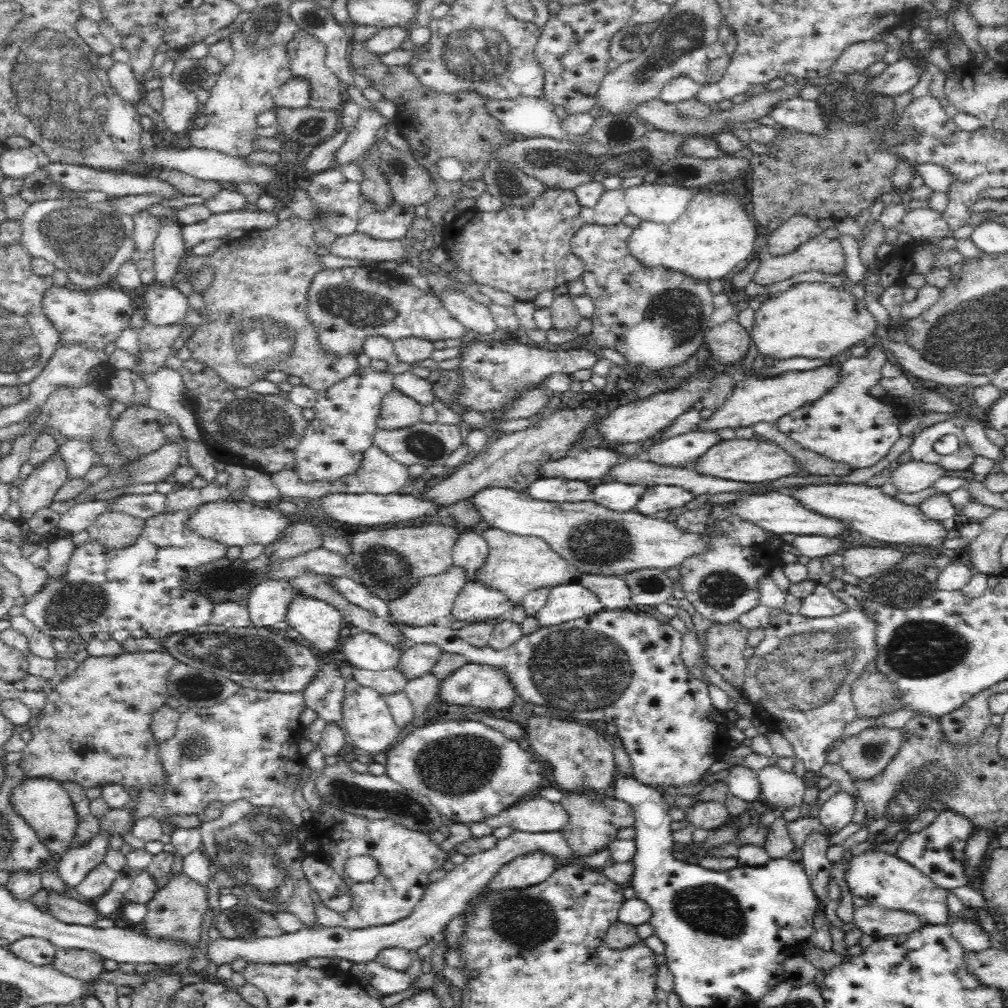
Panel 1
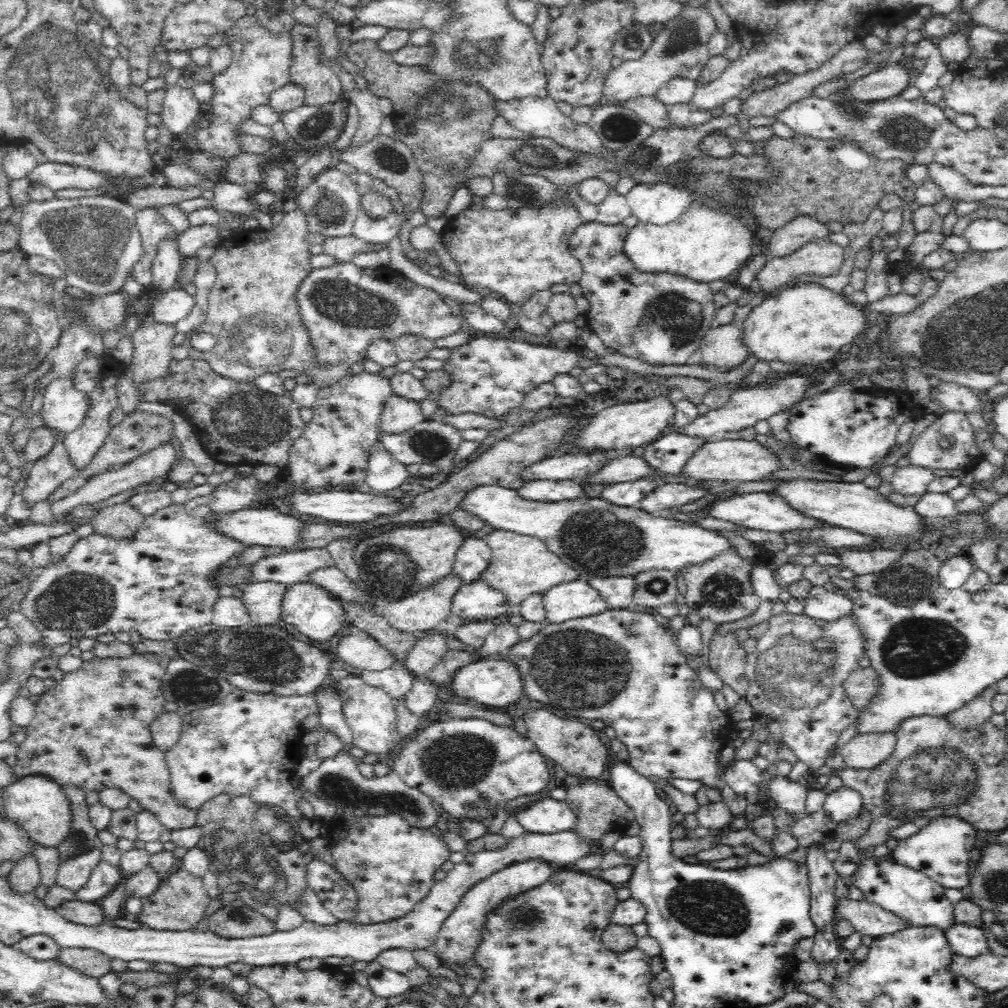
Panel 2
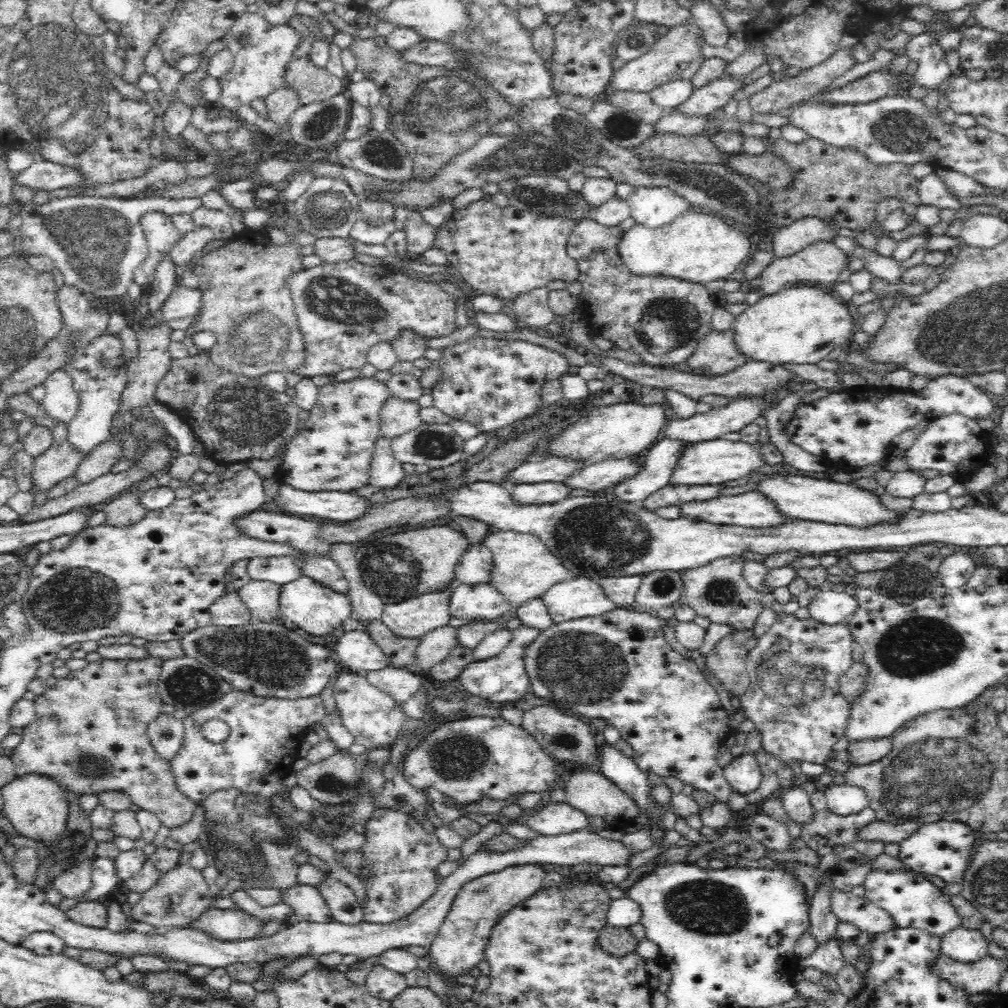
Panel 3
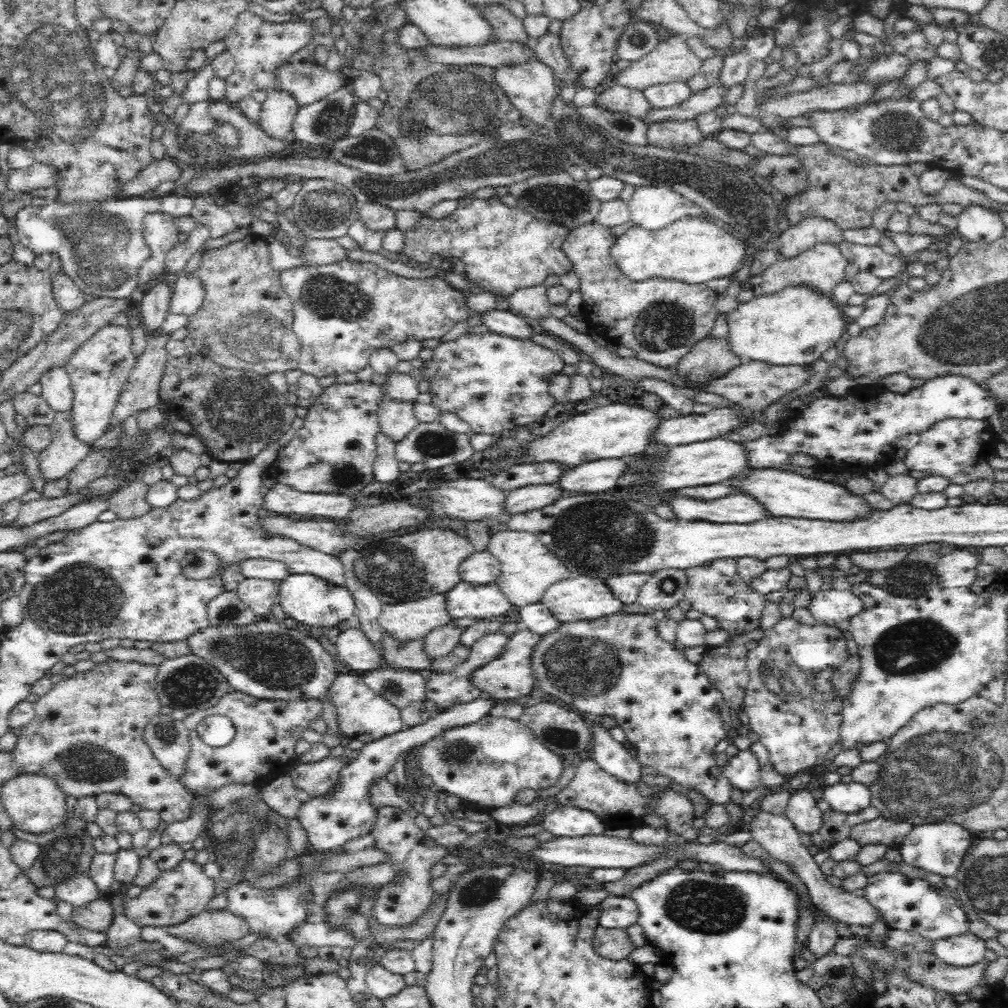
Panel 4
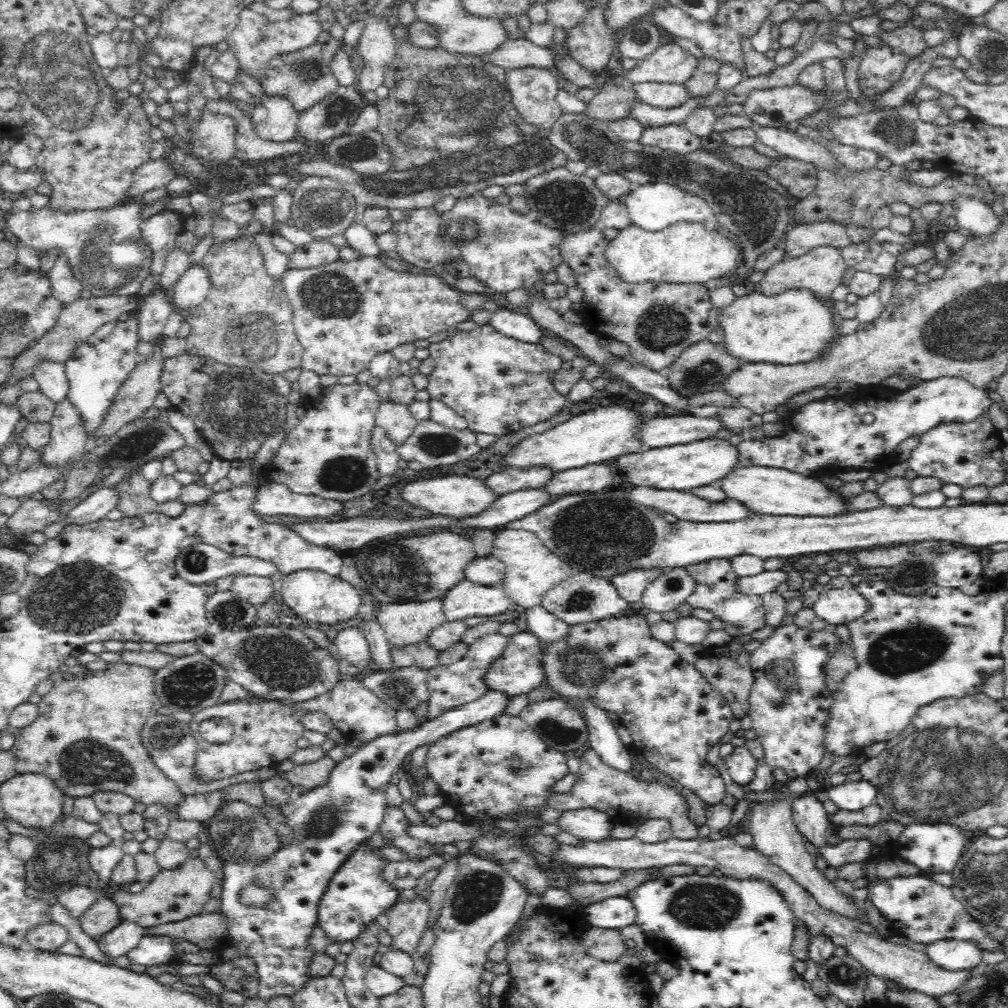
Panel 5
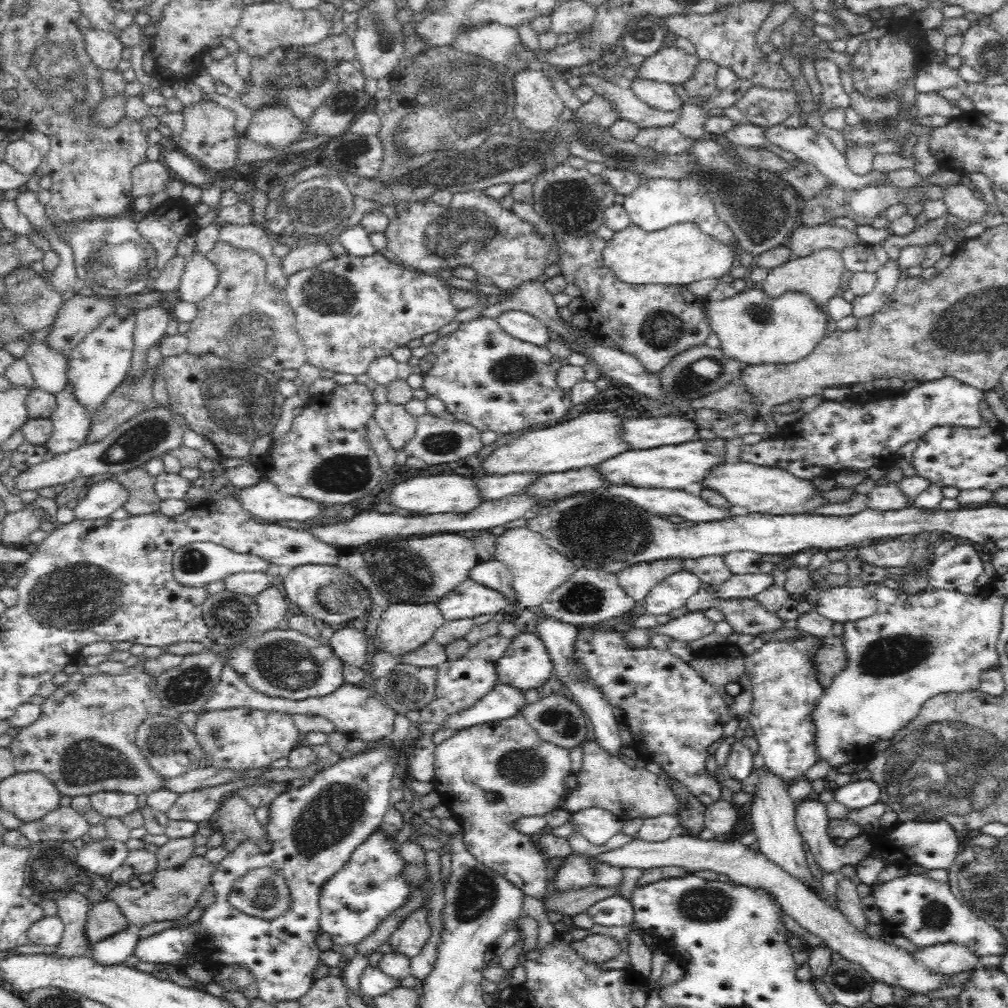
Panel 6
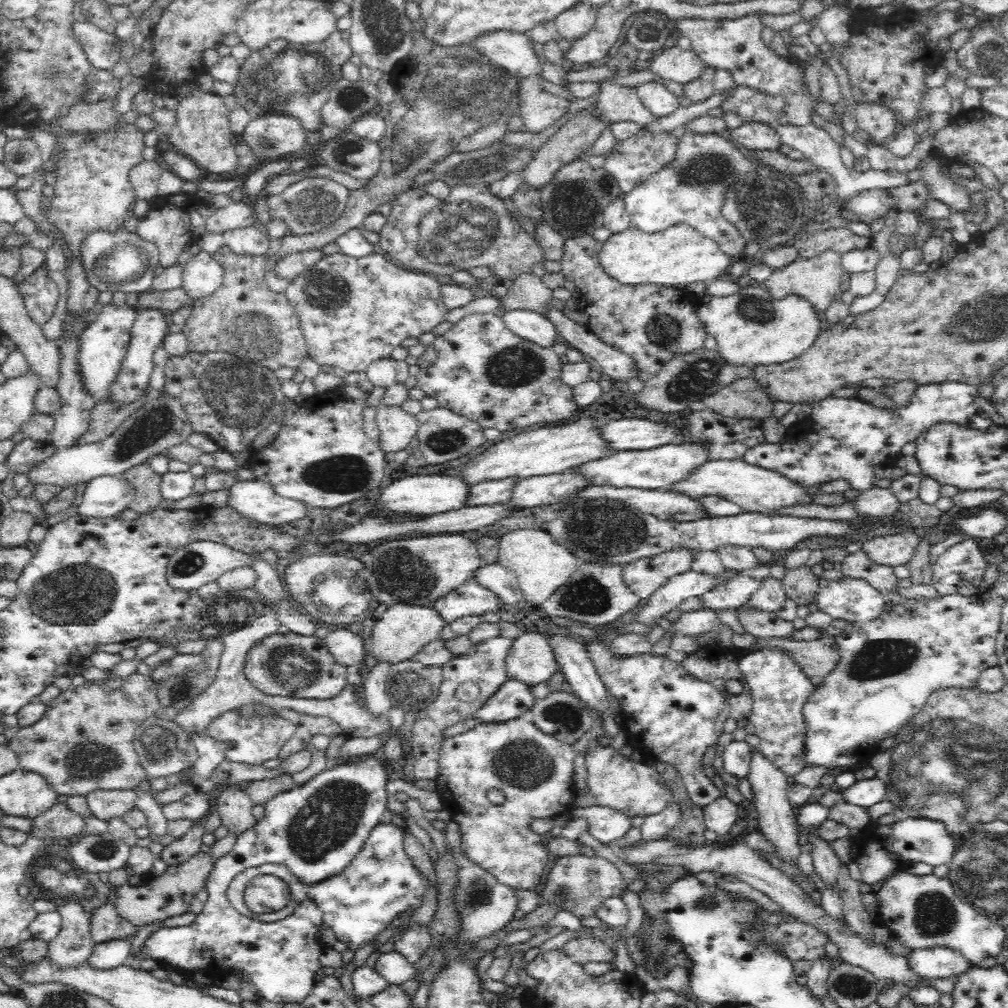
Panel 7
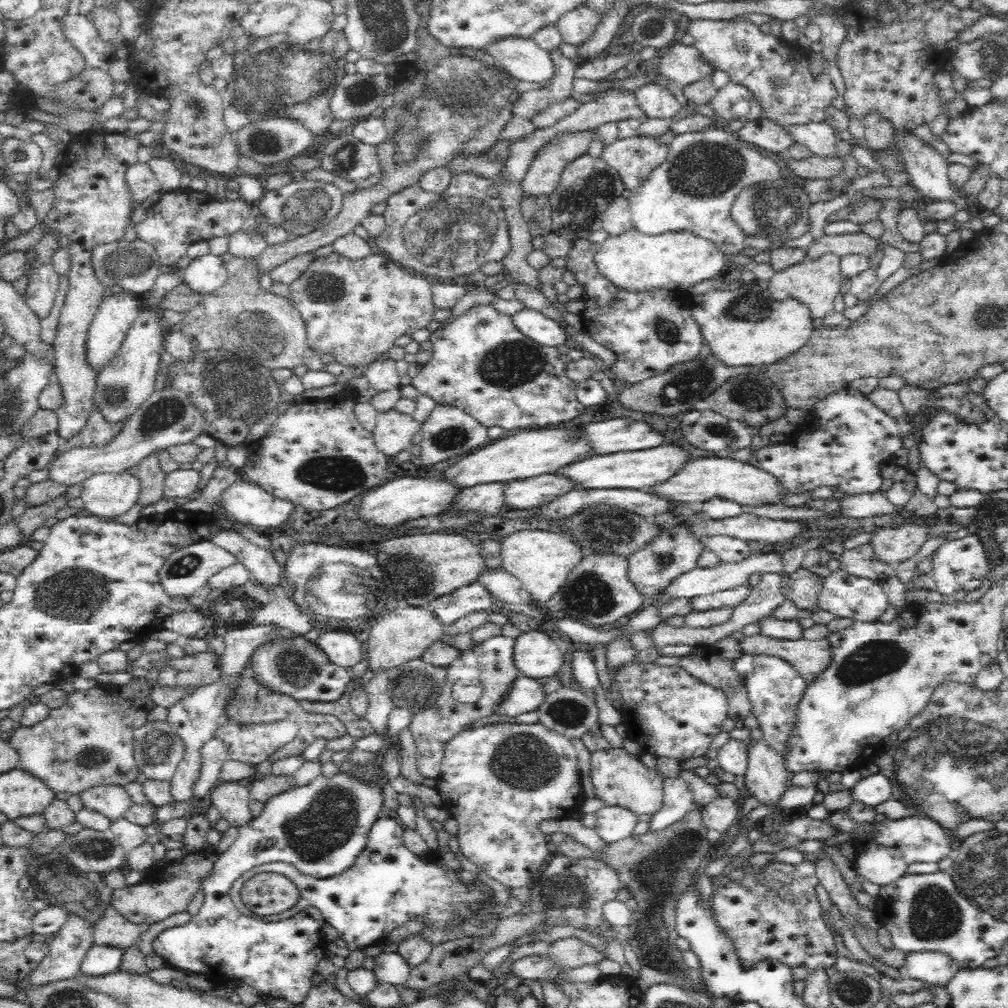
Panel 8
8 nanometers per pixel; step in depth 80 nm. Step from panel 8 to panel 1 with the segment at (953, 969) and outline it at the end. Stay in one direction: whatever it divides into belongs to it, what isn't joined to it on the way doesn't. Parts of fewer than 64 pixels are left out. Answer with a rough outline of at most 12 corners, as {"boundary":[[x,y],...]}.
{"boundary":[[957,918],[952,937],[964,952],[991,947],[980,921]]}

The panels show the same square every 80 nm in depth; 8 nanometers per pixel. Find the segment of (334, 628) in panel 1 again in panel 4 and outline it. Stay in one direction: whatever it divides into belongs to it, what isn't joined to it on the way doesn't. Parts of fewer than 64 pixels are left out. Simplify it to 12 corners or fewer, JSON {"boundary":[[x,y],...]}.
{"boundary":[[281,580],[278,603],[312,634],[356,614],[345,585]]}

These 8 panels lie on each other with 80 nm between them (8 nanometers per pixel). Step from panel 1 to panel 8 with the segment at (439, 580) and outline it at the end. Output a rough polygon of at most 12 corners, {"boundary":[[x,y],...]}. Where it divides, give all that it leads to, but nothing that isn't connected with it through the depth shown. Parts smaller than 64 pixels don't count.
{"boundary":[[402,604],[369,632],[368,669],[421,658],[444,633],[425,607]]}

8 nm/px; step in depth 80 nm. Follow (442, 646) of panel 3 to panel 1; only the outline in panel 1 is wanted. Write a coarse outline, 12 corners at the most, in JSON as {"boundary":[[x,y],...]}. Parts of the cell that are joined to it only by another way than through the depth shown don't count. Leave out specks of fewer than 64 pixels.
{"boundary":[[416,644],[401,654],[396,669],[406,680],[431,672],[442,651]]}

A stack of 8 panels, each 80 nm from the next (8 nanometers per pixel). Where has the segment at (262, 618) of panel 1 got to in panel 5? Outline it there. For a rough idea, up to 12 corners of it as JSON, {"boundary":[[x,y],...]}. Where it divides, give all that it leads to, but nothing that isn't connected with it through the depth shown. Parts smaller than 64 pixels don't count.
{"boundary":[[236,575],[230,590],[254,607],[277,586],[270,578]]}

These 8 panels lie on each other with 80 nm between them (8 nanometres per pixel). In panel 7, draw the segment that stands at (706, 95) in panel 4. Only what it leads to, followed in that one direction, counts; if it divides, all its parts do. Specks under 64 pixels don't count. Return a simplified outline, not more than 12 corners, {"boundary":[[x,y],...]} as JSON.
{"boundary":[[610,79],[598,85],[593,118],[634,122],[640,129],[658,120],[634,87]]}

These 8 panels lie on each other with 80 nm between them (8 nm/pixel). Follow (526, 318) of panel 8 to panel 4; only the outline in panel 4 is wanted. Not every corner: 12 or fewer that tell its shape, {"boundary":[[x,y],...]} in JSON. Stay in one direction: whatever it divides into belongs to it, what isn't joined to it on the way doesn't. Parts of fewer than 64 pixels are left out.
{"boundary":[[510,311],[482,313],[482,325],[502,336],[530,339],[538,330]]}

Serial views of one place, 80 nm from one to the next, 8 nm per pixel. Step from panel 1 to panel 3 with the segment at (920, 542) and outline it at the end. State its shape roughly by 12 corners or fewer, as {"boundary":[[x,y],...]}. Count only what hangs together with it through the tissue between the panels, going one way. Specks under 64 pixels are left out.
{"boundary":[[805,475],[756,491],[790,519],[868,526],[891,521],[878,495]]}

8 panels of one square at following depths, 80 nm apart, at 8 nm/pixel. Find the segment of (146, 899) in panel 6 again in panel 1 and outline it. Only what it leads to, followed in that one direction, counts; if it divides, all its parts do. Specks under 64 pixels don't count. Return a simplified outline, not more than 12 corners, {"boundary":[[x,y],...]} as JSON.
{"boundary":[[182,872],[157,891],[150,937],[201,940],[205,885]]}

